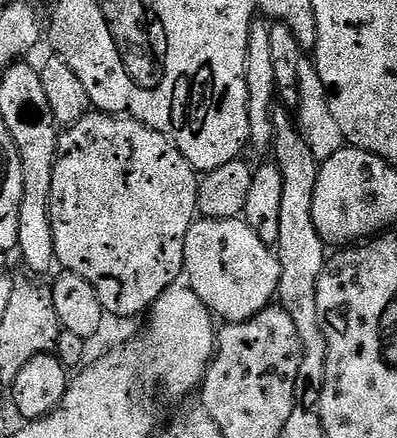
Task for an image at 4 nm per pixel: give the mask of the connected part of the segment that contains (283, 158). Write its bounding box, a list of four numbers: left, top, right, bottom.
[271,109,327,393]

